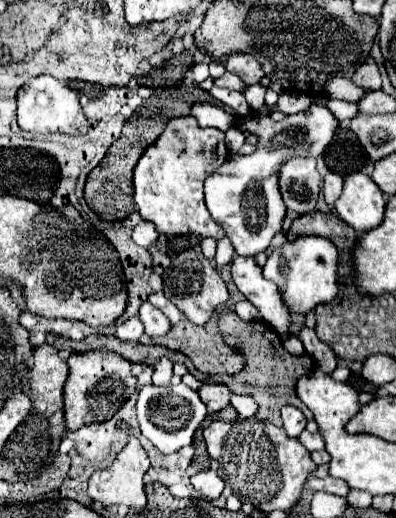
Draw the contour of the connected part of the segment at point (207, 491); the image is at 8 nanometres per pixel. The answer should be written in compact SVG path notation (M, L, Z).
M209 469L209 471L201 471L197 475L191 477L191 485L205 497L205 499L217 499L223 493L223 481L221 477Z

